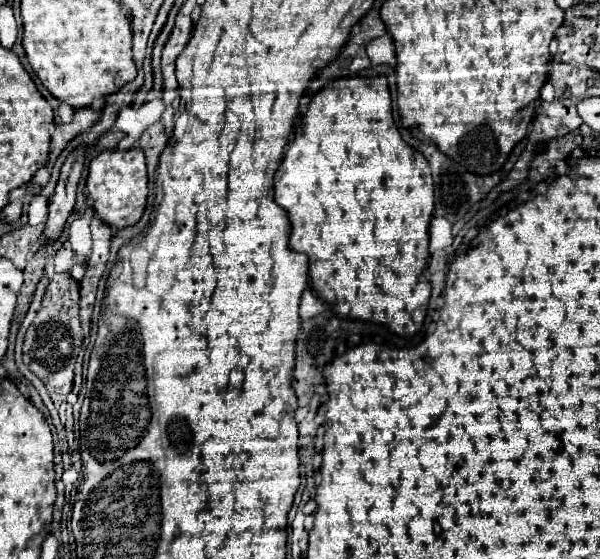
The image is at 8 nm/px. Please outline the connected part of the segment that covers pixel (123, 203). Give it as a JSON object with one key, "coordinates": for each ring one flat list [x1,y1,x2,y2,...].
{"coordinates":[[141,149,129,151,103,151,89,163,87,177,89,199,93,201,93,211,97,219,113,229,123,229,135,225,145,209,147,201,147,169,145,155]]}

